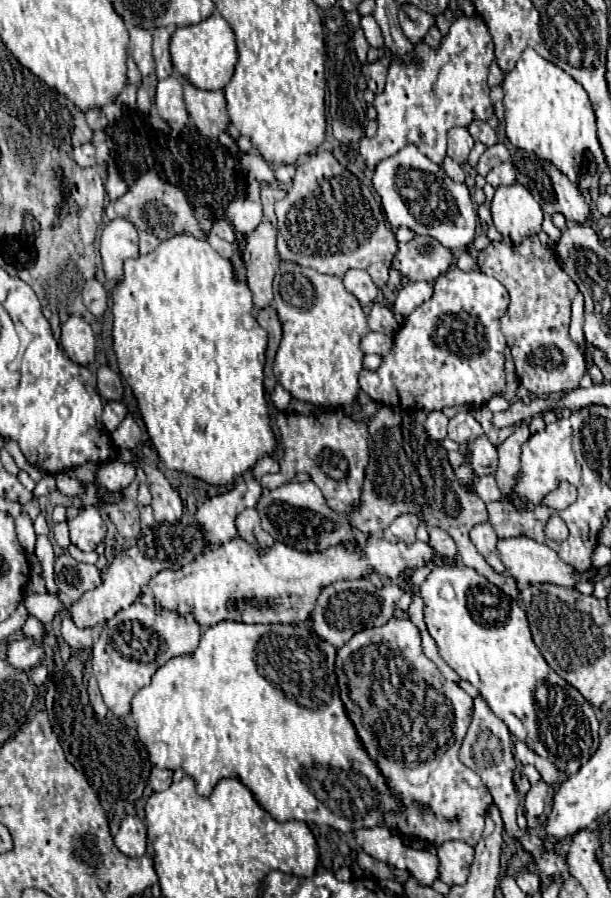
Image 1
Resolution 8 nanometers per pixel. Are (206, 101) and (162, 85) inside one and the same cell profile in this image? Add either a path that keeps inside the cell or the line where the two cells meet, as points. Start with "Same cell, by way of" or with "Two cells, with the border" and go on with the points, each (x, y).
Two cells, with the border (183, 80), (182, 83), (184, 90), (184, 101), (187, 110), (189, 111), (191, 126)

